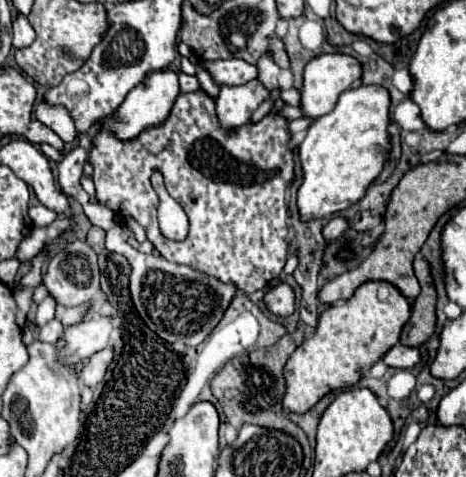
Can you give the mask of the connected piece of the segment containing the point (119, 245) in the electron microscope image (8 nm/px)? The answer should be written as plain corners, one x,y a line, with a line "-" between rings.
120,226
107,230
105,248
109,252
123,254
131,266
129,274
129,292
135,304
137,314
143,322
159,334
165,342
183,342
187,346
201,344
207,334
217,326
223,312
227,310
231,298
235,296
235,288
221,284
215,278
203,276
197,270
191,270
183,264
173,264
165,258
157,258
153,254
143,254
131,248
122,235

